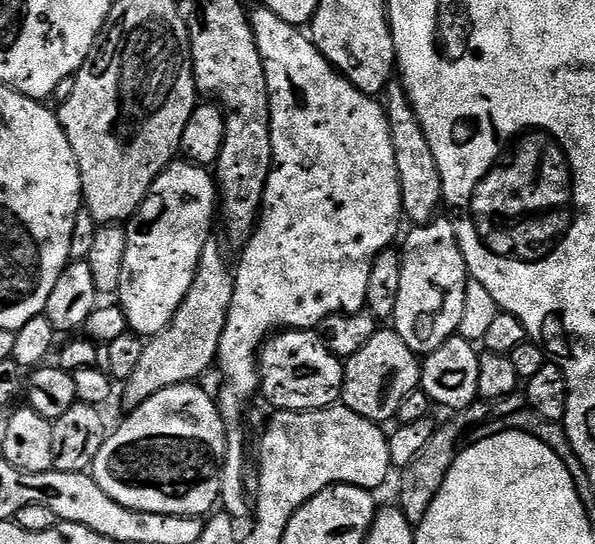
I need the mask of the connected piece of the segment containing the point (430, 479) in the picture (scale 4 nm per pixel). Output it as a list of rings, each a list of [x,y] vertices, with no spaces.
[[[517,390],[507,400],[473,404],[471,408],[466,408],[463,412],[453,415],[451,417],[453,420],[445,428],[443,425],[432,435],[432,440],[426,446],[424,453],[410,467],[399,473],[400,500],[398,500],[398,506],[413,526],[420,524],[422,518],[426,518],[426,510],[430,510],[430,502],[434,502],[438,490],[442,490],[442,482],[446,482],[446,474],[465,443],[464,435],[468,436],[479,424],[490,423],[492,420],[502,419],[506,415],[512,415],[527,408],[527,395],[523,391]]]

